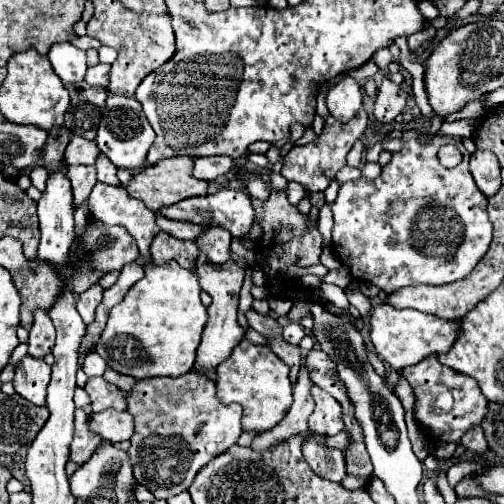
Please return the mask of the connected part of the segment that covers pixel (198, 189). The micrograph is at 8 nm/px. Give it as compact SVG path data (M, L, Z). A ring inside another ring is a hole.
M171 157L171 159L163 159L157 165L149 165L147 169L143 169L139 175L135 175L131 179L131 183L127 185L127 191L141 199L151 211L159 211L163 205L173 205L177 201L189 199L189 197L197 197L197 195L205 195L209 189L209 183L203 179L193 177L193 157Z

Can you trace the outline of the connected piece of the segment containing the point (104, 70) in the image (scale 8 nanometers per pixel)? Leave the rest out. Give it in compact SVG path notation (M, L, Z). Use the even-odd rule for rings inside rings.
M99 63L95 67L89 67L87 69L87 75L85 75L85 81L89 85L107 87L107 83L109 83L109 69L111 69L111 65L105 65L105 63Z

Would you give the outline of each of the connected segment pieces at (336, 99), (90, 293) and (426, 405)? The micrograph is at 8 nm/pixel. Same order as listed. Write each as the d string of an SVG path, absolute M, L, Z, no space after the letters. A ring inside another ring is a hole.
M345 77L327 93L327 109L337 121L349 121L361 109L361 87L355 79Z
M93 283L93 287L89 287L87 291L83 291L79 297L77 297L77 311L81 315L81 319L85 323L91 323L93 321L93 313L95 313L95 307L101 303L101 297L103 297L103 287L99 283Z
M429 355L425 357L421 363L413 365L413 367L405 367L403 369L403 377L411 383L413 391L415 391L415 421L417 425L423 429L423 433L427 435L427 439L431 443L459 443L461 437L471 429L471 427L477 427L483 423L485 415L487 415L487 407L489 407L489 401L485 399L485 395L481 393L477 381L469 375L463 375L463 373L457 373L445 365L439 363L437 355Z

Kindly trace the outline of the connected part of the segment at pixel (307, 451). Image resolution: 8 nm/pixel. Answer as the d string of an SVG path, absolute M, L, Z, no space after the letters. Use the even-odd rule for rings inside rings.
M309 431L301 445L303 457L309 463L309 467L313 469L313 473L317 473L323 479L341 483L347 475L343 451L323 447L323 439L325 439L325 435L317 435L315 431Z

